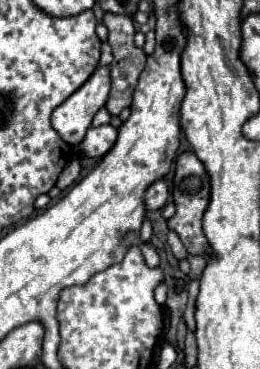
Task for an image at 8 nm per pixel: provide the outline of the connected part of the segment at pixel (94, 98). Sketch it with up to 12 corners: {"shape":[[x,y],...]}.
{"shape":[[112,50],[50,116],[68,144],[78,144],[110,94]]}

